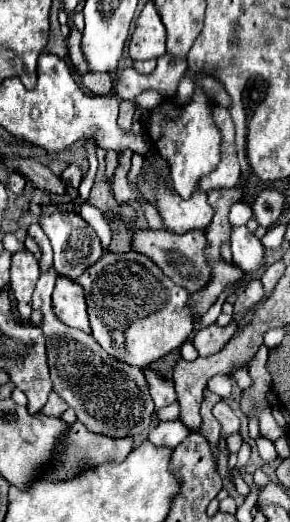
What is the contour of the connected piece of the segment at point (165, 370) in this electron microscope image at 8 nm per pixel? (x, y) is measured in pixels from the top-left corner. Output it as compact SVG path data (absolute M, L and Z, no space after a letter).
M176 349L176 351L172 351L172 353L168 353L164 359L158 359L156 363L152 363L150 367L154 369L154 371L158 371L162 377L166 377L166 379L170 379L170 373L172 373L172 365L176 363L180 359L180 351Z

